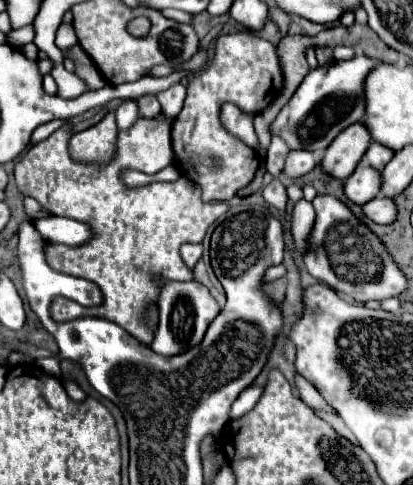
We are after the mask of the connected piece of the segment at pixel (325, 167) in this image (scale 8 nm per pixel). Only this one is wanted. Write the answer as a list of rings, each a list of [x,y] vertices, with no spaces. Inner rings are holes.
[[[356,122],[356,124],[348,126],[324,150],[324,156],[320,160],[322,172],[326,172],[328,176],[332,176],[336,180],[346,180],[354,172],[358,160],[364,156],[368,142],[370,142],[370,136],[368,136],[368,130],[364,128],[364,124]]]

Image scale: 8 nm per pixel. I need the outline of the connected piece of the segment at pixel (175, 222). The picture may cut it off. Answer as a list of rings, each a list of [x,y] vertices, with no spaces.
[[[138,118],[130,128],[118,130],[114,158],[106,164],[72,160],[68,154],[70,136],[72,136],[72,124],[66,122],[62,128],[52,132],[50,138],[32,146],[14,166],[16,184],[24,196],[32,196],[34,200],[38,200],[40,206],[44,210],[48,210],[52,216],[82,220],[92,230],[92,238],[88,242],[84,242],[82,246],[66,246],[66,244],[48,242],[44,246],[44,254],[46,254],[48,266],[54,268],[56,272],[80,276],[80,278],[86,278],[86,280],[92,280],[94,284],[98,284],[104,294],[104,304],[98,308],[82,308],[76,302],[58,296],[50,304],[50,316],[56,322],[68,322],[68,320],[76,320],[82,316],[106,318],[106,320],[122,326],[136,340],[142,340],[142,344],[150,346],[154,340],[154,332],[148,326],[146,314],[148,314],[148,306],[158,302],[160,280],[176,280],[176,282],[194,280],[192,270],[184,264],[184,260],[180,256],[180,246],[184,242],[202,242],[208,226],[218,216],[228,212],[230,206],[228,206],[228,202],[212,202],[212,204],[202,202],[200,188],[196,188],[196,184],[190,184],[190,180],[186,180],[186,178],[170,182],[170,184],[148,184],[148,186],[132,188],[132,190],[120,182],[118,174],[124,168],[134,168],[134,170],[146,172],[146,174],[154,174],[154,172],[166,168],[168,164],[172,164],[174,154],[172,154],[172,144],[170,144],[170,124],[168,122]]]

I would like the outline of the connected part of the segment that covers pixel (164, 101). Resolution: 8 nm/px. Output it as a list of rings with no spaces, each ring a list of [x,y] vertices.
[[[174,84],[168,90],[158,92],[156,98],[158,98],[160,106],[162,106],[162,114],[166,118],[176,118],[178,112],[180,112],[180,108],[182,108],[184,96],[186,96],[186,88],[182,84]]]

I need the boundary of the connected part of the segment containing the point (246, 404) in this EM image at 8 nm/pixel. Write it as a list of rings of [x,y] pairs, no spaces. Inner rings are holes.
[[[248,386],[246,390],[242,390],[240,396],[238,396],[238,398],[234,400],[234,404],[232,404],[230,418],[240,418],[240,416],[244,416],[246,412],[250,412],[250,410],[256,406],[256,402],[260,400],[262,390],[264,390],[264,386]]]

